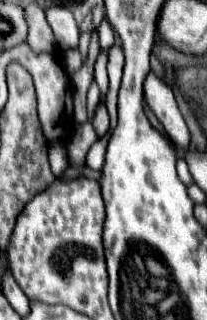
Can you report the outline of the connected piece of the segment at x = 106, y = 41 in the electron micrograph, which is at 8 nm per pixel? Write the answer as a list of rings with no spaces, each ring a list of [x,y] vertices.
[[[101,22],[101,26],[97,28],[97,32],[99,32],[99,48],[101,50],[111,48],[113,46],[113,28],[111,28],[111,24]]]

